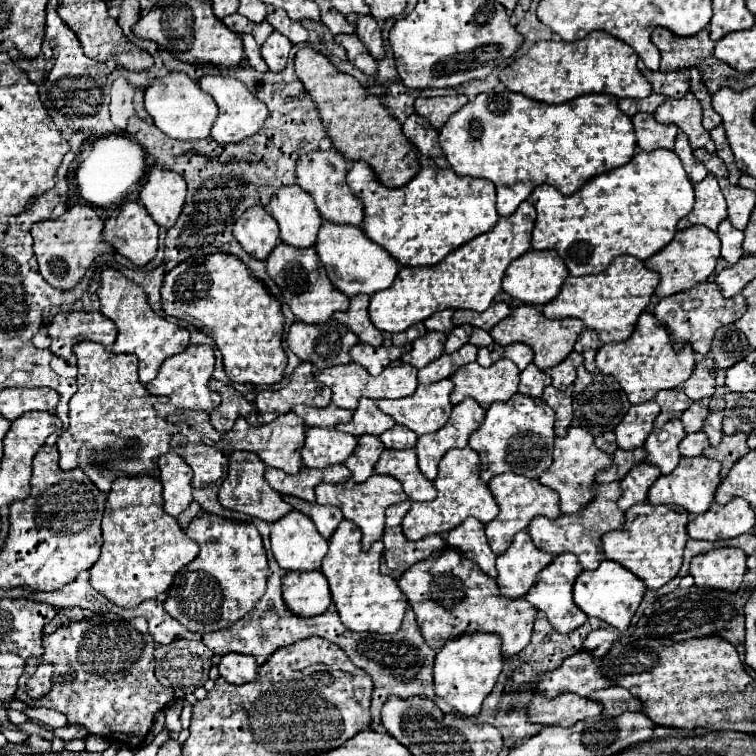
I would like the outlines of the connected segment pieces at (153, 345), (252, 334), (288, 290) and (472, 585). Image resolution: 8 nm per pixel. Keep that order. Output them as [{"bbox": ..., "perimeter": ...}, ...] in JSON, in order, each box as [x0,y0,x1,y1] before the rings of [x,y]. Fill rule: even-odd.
[{"bbox":[97,269,189,385],"perimeter":[[[105,269],[101,273],[101,283],[97,289],[97,297],[101,301],[101,313],[109,317],[117,325],[117,339],[111,347],[113,353],[133,353],[139,357],[139,381],[147,385],[149,381],[155,379],[161,363],[175,355],[181,353],[189,345],[189,331],[155,315],[153,309],[149,307],[147,293],[143,287],[137,283],[129,281],[115,269]]]},{"bbox":[161,253,287,385],"perimeter":[[[209,253],[203,263],[179,263],[171,269],[161,287],[163,311],[189,321],[215,339],[223,353],[223,367],[231,381],[273,385],[283,379],[287,355],[281,347],[283,313],[281,303],[269,295],[265,285],[233,255]]]},{"bbox":[267,243,349,323],"perimeter":[[[279,243],[267,259],[267,273],[281,287],[283,301],[303,323],[325,323],[333,313],[345,311],[349,307],[349,297],[331,285],[325,267],[319,263],[315,247],[297,249]]]},{"bbox":[399,549,537,657],"perimeter":[[[443,549],[421,563],[409,567],[399,579],[401,591],[417,615],[423,639],[439,651],[445,641],[461,637],[465,631],[495,633],[503,639],[503,655],[513,657],[531,641],[537,609],[521,599],[505,599],[499,592],[496,579],[485,575],[477,563],[465,559],[457,549]]]}]

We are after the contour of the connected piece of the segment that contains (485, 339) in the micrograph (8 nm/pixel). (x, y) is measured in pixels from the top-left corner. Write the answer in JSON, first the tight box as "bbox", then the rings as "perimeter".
{"bbox":[469,329,493,347],"perimeter":[[[473,329],[469,343],[473,343],[475,347],[489,347],[489,345],[493,345],[493,339],[491,339],[491,335],[489,335],[487,331],[483,331],[483,329]]]}

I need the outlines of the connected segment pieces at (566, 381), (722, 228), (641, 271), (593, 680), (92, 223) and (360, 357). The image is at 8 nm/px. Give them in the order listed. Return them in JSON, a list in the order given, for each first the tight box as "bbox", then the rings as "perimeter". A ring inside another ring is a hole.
[{"bbox":[545,351,583,389],"perimeter":[[[573,351],[565,361],[561,361],[559,365],[555,365],[553,369],[547,369],[545,373],[551,375],[551,379],[553,379],[551,385],[553,385],[555,389],[567,389],[567,387],[575,381],[575,369],[577,369],[581,363],[583,363],[581,353]]]},{"bbox":[717,219,743,265],"perimeter":[[[727,219],[725,223],[719,225],[717,229],[717,235],[721,239],[721,257],[729,263],[729,265],[735,265],[741,257],[743,257],[743,233],[739,229],[735,229]]]},{"bbox":[543,255,659,343],"perimeter":[[[621,255],[613,261],[613,265],[601,275],[585,275],[585,277],[569,277],[563,283],[561,293],[553,303],[543,307],[543,315],[547,319],[565,319],[575,317],[585,323],[585,327],[595,329],[601,343],[617,343],[625,341],[651,301],[651,295],[659,283],[659,275],[641,265],[639,259]]]},{"bbox":[533,651,609,699],"perimeter":[[[581,651],[565,659],[565,663],[557,667],[557,671],[541,675],[537,687],[533,689],[547,699],[553,699],[561,693],[577,693],[581,697],[587,697],[597,689],[609,687],[609,681],[599,675],[599,667],[601,659],[595,659],[591,653]]]},{"bbox":[31,205,113,289],"perimeter":[[[73,205],[57,219],[43,219],[31,227],[35,239],[33,251],[39,261],[39,273],[43,279],[57,289],[73,289],[85,275],[87,267],[95,257],[103,253],[113,253],[113,245],[103,241],[103,221],[91,205]]]},{"bbox":[351,343,407,375],"perimeter":[[[357,343],[351,349],[351,359],[359,365],[363,365],[371,375],[379,375],[385,367],[389,367],[393,361],[401,359],[403,353],[407,353],[407,347],[395,347],[395,345],[381,345],[381,347],[373,347],[373,345],[365,345],[365,343]]]}]

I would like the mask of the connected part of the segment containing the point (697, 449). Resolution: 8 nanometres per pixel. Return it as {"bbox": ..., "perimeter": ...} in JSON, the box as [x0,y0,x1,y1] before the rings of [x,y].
{"bbox":[679,431,709,457],"perimeter":[[[699,431],[699,433],[689,433],[683,441],[681,441],[681,445],[679,445],[679,451],[681,451],[681,455],[685,455],[685,457],[699,457],[699,455],[703,455],[703,451],[709,447],[709,439],[707,439],[707,435],[703,433],[703,431]]]}

